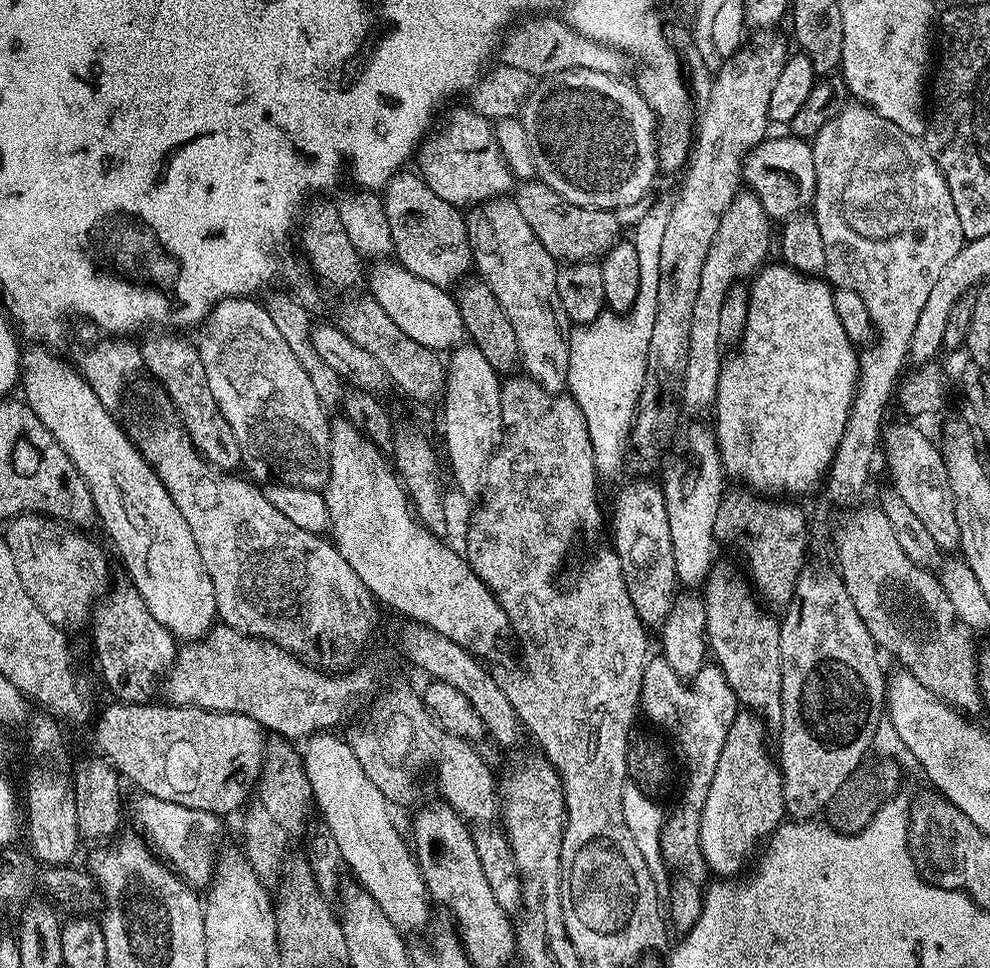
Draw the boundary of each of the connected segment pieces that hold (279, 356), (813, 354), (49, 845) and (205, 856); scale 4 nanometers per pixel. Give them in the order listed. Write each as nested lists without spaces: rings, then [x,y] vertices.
[[[228,296],[224,300],[217,300],[199,332],[200,361],[202,366],[206,366],[206,382],[210,386],[210,394],[214,394],[214,402],[218,402],[218,410],[222,410],[226,422],[230,422],[230,430],[234,430],[234,438],[238,438],[240,458],[243,467],[245,469],[248,467],[252,471],[250,473],[251,479],[261,482],[260,480],[266,479],[271,474],[273,468],[284,479],[281,481],[287,482],[289,485],[301,488],[315,488],[317,490],[323,489],[328,480],[328,429],[330,427],[330,416],[324,413],[327,412],[325,405],[320,403],[318,390],[314,390],[314,386],[310,382],[310,374],[306,374],[306,370],[302,370],[302,362],[298,362],[297,356],[294,355],[294,350],[290,350],[290,346],[286,343],[286,338],[282,338],[278,326],[274,326],[274,318],[270,318],[270,314],[264,309],[263,303],[259,299],[256,301],[256,298],[247,296]]]
[[[783,262],[765,263],[764,267],[751,277],[752,289],[748,292],[748,313],[744,316],[744,333],[740,336],[740,356],[732,356],[720,365],[718,390],[716,391],[716,444],[720,447],[720,461],[724,467],[725,477],[736,479],[736,482],[747,484],[751,491],[757,494],[784,494],[793,492],[800,496],[808,492],[816,483],[823,481],[825,470],[832,465],[832,453],[838,442],[842,442],[842,434],[846,430],[846,418],[850,414],[852,399],[856,393],[856,379],[860,369],[860,357],[857,345],[846,340],[846,330],[842,330],[842,322],[838,322],[838,314],[834,311],[833,289],[823,279],[812,274],[797,272]]]
[[[32,768],[28,772],[28,844],[32,852],[44,864],[48,866],[64,866],[76,852],[76,843],[81,843],[82,837],[78,830],[76,807],[74,806],[74,794],[72,782],[67,775],[60,772],[47,772],[44,768]]]
[[[141,795],[132,814],[135,824],[141,828],[143,837],[160,849],[159,855],[171,864],[185,883],[200,890],[212,881],[215,872],[216,849],[214,844],[220,836],[221,817],[213,812],[179,806],[176,802]]]

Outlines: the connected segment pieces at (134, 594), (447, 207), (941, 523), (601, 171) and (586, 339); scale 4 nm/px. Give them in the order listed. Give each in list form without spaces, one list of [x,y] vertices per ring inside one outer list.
[[[130,582],[113,583],[96,601],[90,613],[92,624],[92,644],[96,647],[96,664],[100,667],[100,676],[104,684],[113,692],[117,701],[125,704],[146,704],[157,695],[158,685],[162,677],[172,667],[178,651],[177,641],[171,632],[165,630],[162,622],[150,614],[146,602],[142,602],[142,594]]]
[[[401,170],[391,176],[382,189],[386,222],[390,222],[392,251],[398,263],[418,278],[451,289],[474,268],[465,213],[438,198],[438,194],[434,194],[415,171],[408,171]]]
[[[915,423],[891,424],[883,431],[882,450],[892,478],[892,488],[904,499],[906,506],[924,523],[931,538],[942,552],[955,551],[960,544],[957,514],[954,512],[953,491],[943,461],[942,451]]]
[[[582,68],[562,70],[558,75],[558,81],[560,81],[560,84],[554,85],[552,92],[533,90],[529,93],[523,102],[522,115],[519,117],[522,126],[526,126],[526,139],[530,141],[530,154],[534,154],[536,176],[543,180],[545,184],[549,184],[558,194],[562,194],[562,198],[574,202],[574,206],[621,210],[620,208],[628,208],[631,204],[638,203],[651,190],[652,179],[655,178],[656,172],[658,173],[658,161],[656,159],[658,121],[652,112],[652,108],[646,102],[646,98],[640,93],[635,83],[628,81],[627,84],[624,78],[621,78],[619,75],[599,73],[598,70]]]
[[[666,202],[658,205],[656,216],[642,224],[639,296],[632,311],[626,315],[605,310],[591,324],[577,325],[569,333],[566,388],[586,418],[595,468],[601,479],[614,477],[624,462],[624,446],[627,447],[632,421],[645,386],[649,344],[658,306],[658,257],[670,208]]]

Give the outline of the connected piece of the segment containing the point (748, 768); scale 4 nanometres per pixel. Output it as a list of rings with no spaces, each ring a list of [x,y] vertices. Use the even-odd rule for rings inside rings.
[[[748,710],[737,711],[734,722],[730,726],[730,734],[726,734],[726,744],[722,746],[722,754],[718,758],[718,766],[714,770],[714,782],[710,782],[710,790],[706,794],[704,809],[700,811],[700,849],[704,855],[704,863],[709,873],[720,878],[732,878],[736,871],[748,860],[748,855],[756,848],[756,843],[767,841],[768,837],[780,827],[785,819],[784,780],[780,777],[779,763],[768,757],[764,749],[764,728],[761,717]]]

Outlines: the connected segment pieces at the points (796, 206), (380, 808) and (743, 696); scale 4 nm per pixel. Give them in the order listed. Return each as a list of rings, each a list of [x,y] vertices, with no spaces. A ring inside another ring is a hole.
[[[791,134],[774,136],[761,140],[749,150],[744,158],[742,180],[758,198],[758,202],[762,202],[768,217],[783,222],[811,205],[816,194],[814,154],[807,139]]]
[[[332,730],[315,732],[307,737],[302,744],[302,755],[304,757],[304,769],[306,778],[310,778],[310,790],[312,798],[318,812],[321,812],[322,823],[328,828],[333,842],[338,844],[342,858],[347,864],[347,871],[354,874],[355,881],[365,888],[382,906],[382,914],[395,926],[401,934],[416,932],[428,920],[428,904],[430,897],[427,887],[424,884],[423,874],[416,863],[413,849],[409,841],[400,837],[400,832],[396,829],[396,824],[392,821],[393,809],[388,803],[388,799],[366,778],[366,770],[362,770],[358,758],[354,758],[354,750],[348,744],[347,739],[336,737],[337,733]]]
[[[716,566],[702,585],[707,647],[712,656],[716,655],[715,663],[723,670],[726,682],[730,682],[737,701],[761,717],[776,718],[780,715],[782,686],[780,620],[763,612],[768,610],[761,607],[753,589],[741,576],[728,568]]]

